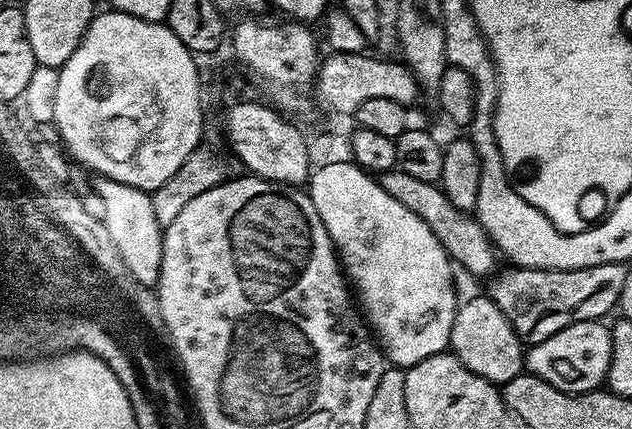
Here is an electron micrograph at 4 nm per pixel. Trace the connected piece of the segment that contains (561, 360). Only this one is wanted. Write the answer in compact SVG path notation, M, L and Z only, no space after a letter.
M584 320L560 328L556 336L548 336L548 340L540 340L540 344L525 351L525 369L540 376L546 386L560 388L560 392L587 394L589 390L599 389L607 381L614 359L614 335L606 324L602 320Z

